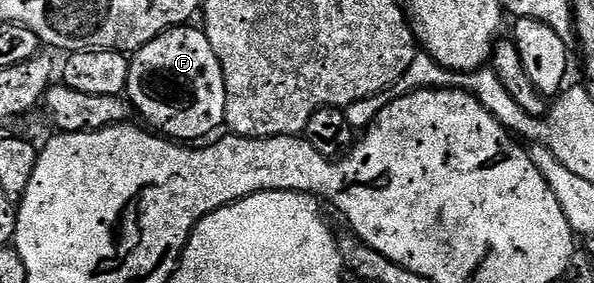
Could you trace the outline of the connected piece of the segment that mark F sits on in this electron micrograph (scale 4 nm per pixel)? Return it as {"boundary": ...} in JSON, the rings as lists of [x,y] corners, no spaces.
{"boundary":[[[194,27],[169,28],[129,57],[125,95],[133,111],[139,112],[155,133],[175,142],[205,141],[226,122],[224,70],[205,31]]]}

